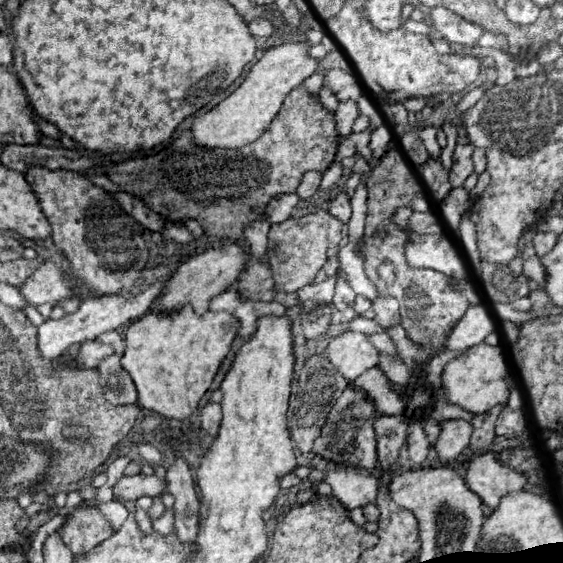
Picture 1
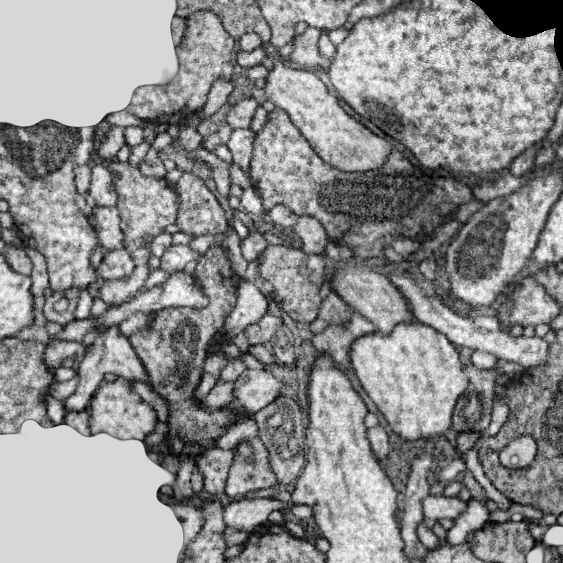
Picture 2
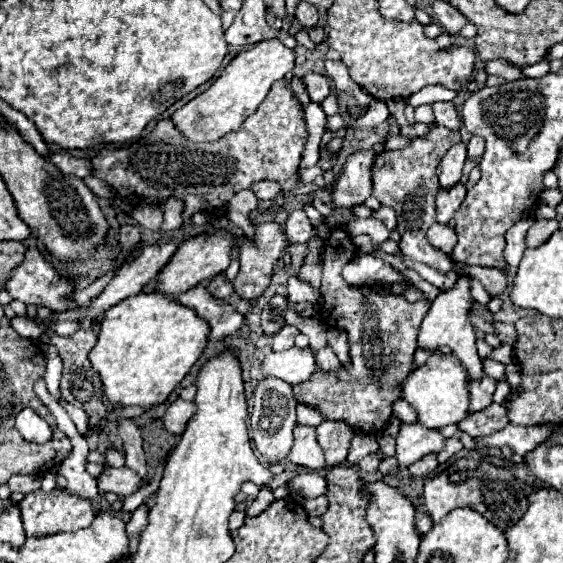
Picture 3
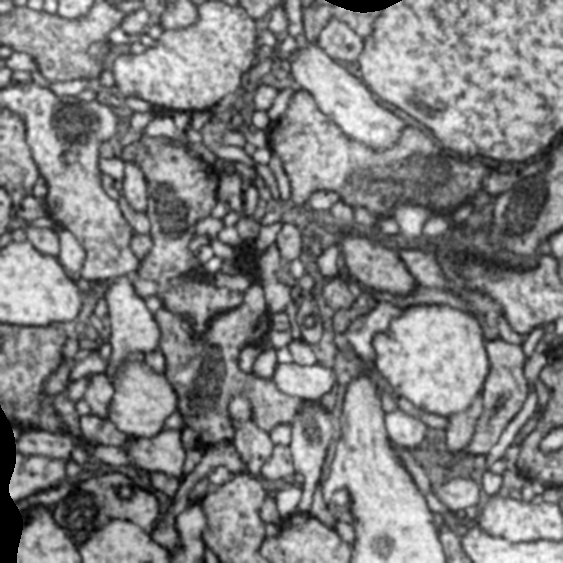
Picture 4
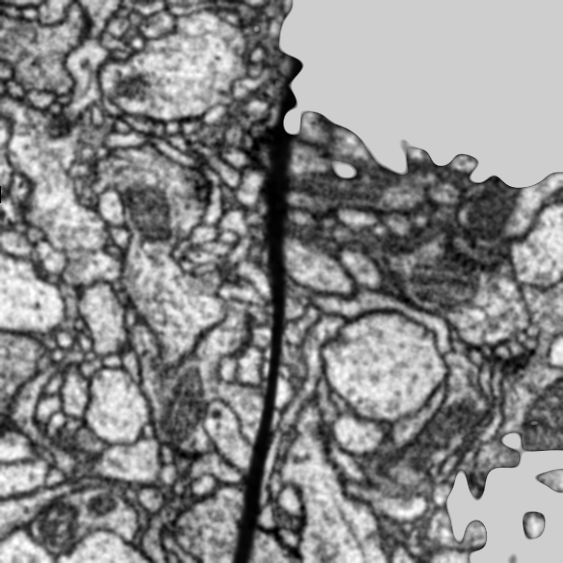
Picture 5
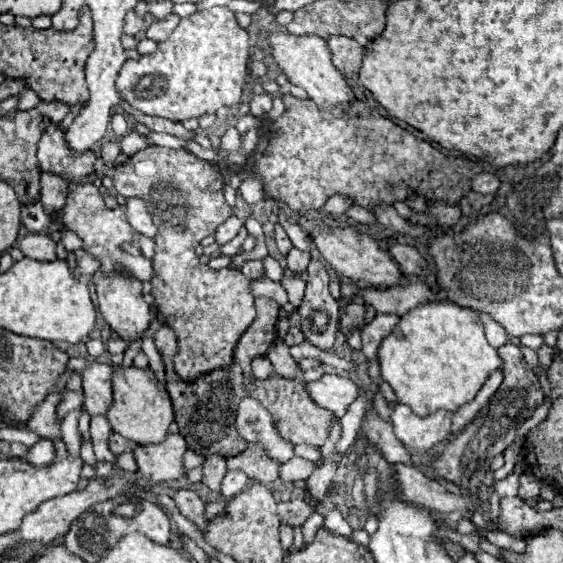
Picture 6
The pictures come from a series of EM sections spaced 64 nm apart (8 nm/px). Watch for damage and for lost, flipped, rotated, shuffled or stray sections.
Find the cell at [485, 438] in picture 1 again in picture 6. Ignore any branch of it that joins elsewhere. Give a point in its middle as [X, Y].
[189, 505]

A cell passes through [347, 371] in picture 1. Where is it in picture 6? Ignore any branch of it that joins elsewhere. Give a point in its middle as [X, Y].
[334, 394]

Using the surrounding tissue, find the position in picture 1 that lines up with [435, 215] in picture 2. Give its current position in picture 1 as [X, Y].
[153, 192]

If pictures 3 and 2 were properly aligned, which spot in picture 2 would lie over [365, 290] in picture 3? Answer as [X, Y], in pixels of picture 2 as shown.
[189, 316]

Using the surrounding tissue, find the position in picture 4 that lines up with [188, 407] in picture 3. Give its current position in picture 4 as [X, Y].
[396, 419]

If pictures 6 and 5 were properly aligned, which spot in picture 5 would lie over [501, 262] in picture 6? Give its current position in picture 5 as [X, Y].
[453, 272]

